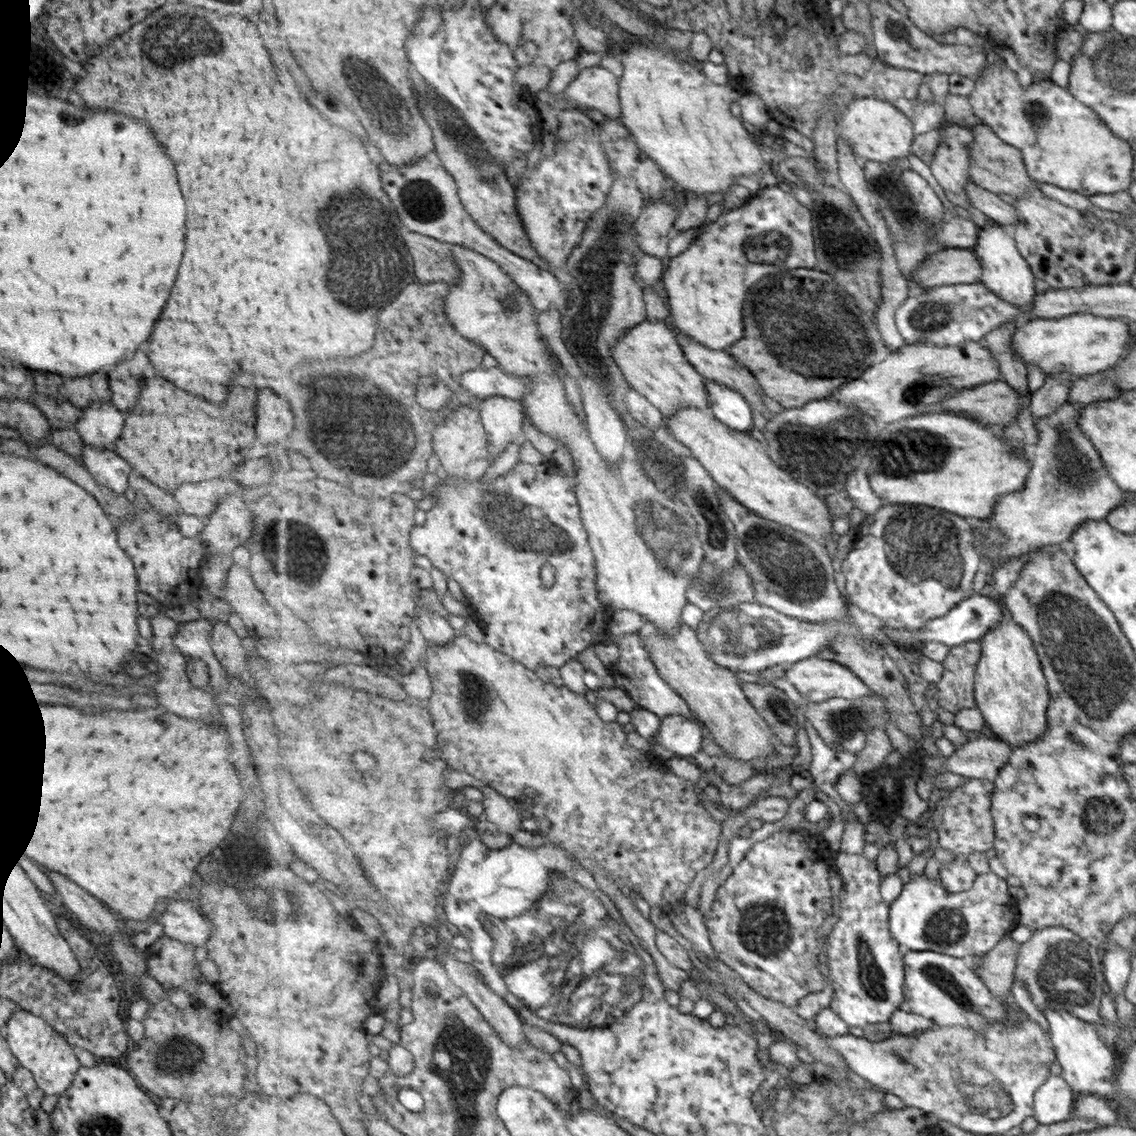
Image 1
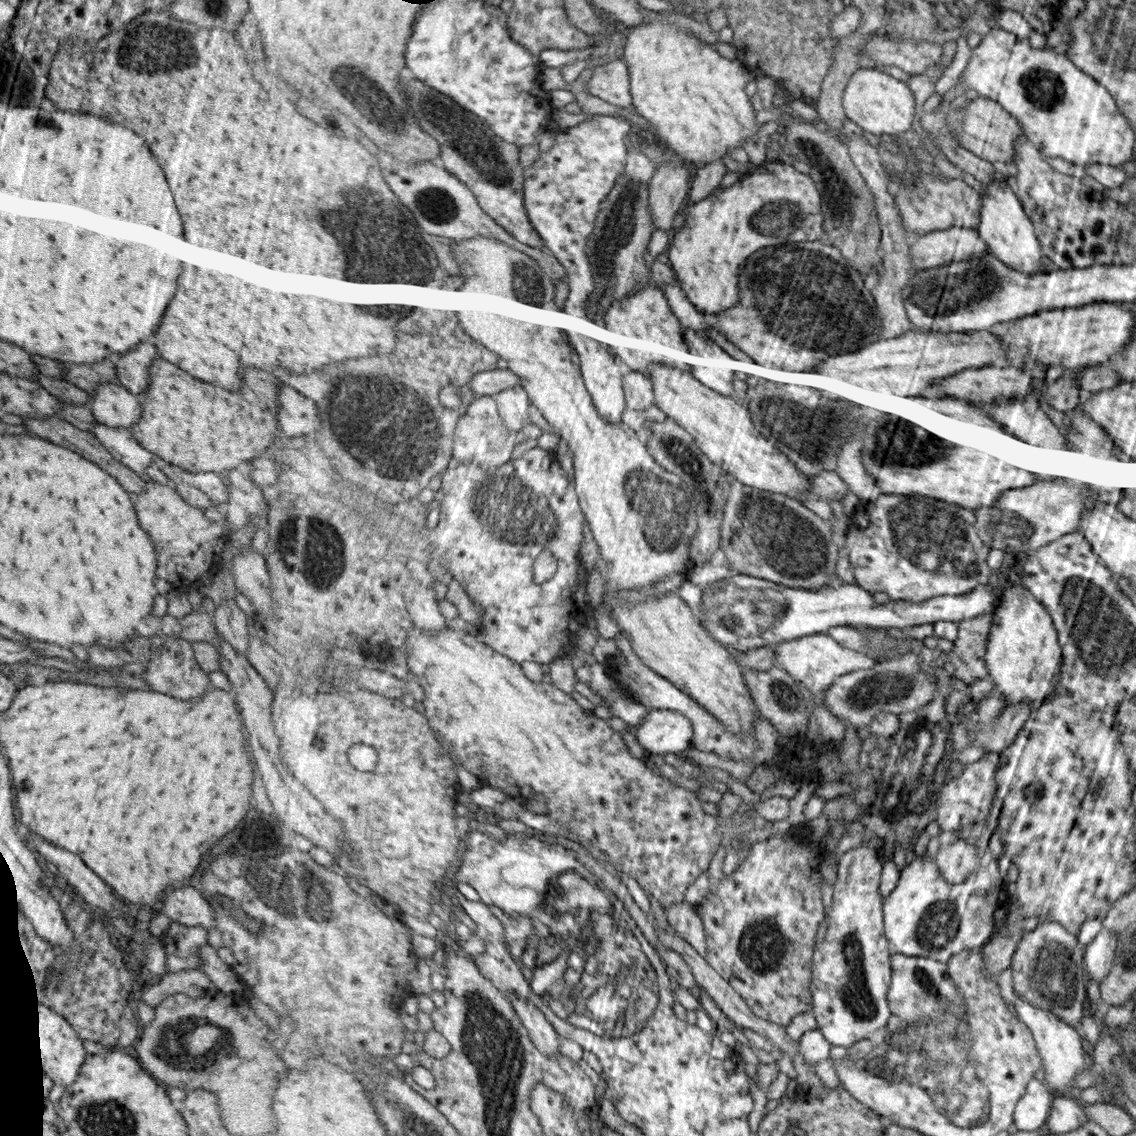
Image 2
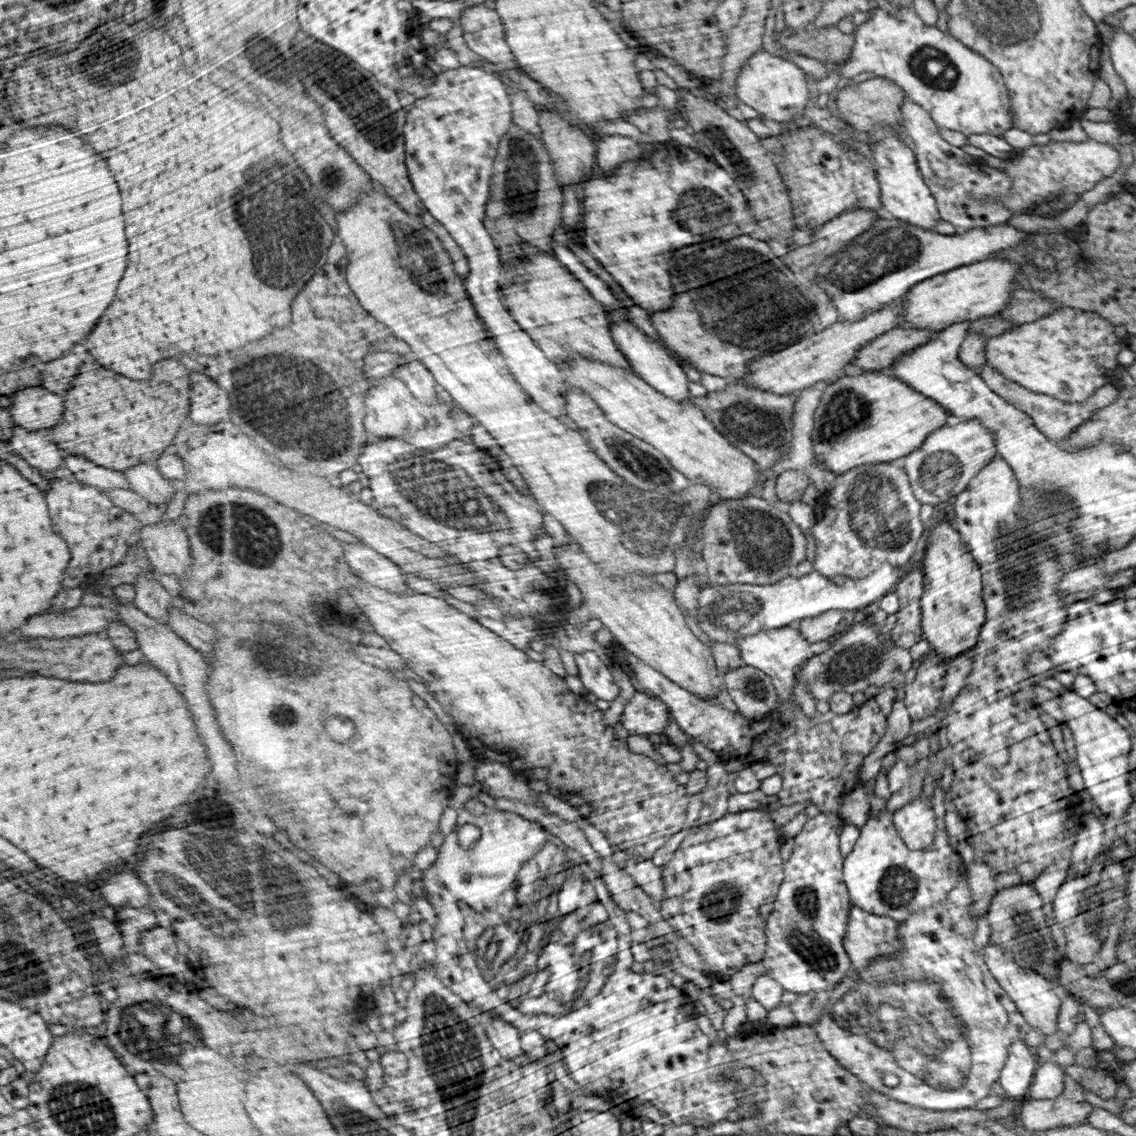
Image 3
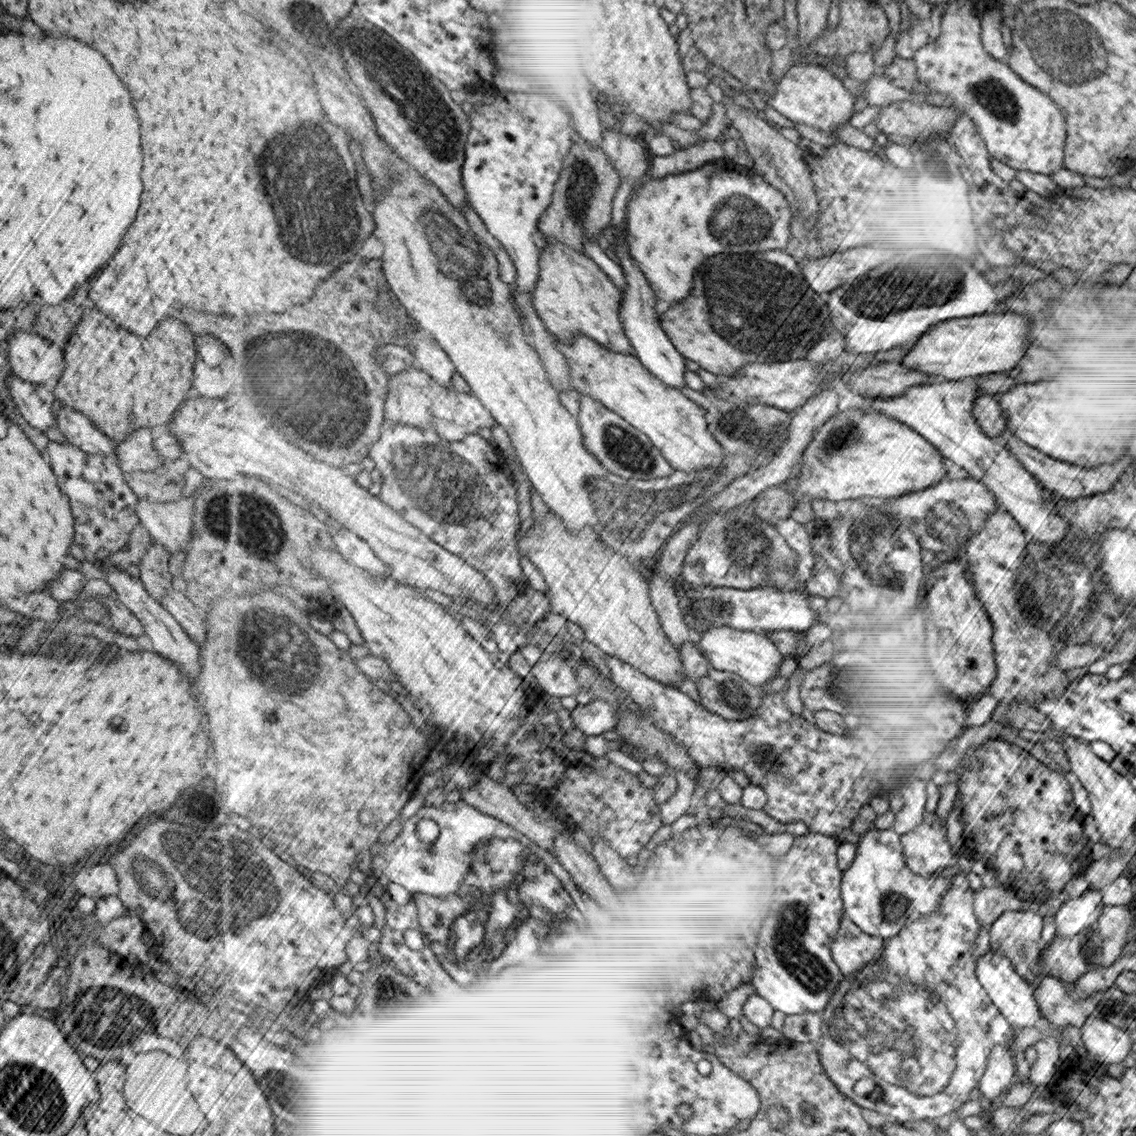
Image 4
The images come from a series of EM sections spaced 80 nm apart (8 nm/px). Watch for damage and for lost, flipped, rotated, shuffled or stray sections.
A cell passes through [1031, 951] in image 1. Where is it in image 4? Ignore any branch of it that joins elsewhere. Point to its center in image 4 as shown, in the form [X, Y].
[1015, 934]

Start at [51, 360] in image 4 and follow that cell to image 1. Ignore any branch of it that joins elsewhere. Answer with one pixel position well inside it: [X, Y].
[99, 424]

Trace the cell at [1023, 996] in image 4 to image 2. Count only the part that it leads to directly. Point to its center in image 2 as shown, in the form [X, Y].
[1061, 1055]

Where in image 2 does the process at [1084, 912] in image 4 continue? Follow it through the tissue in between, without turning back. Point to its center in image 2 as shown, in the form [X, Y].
[1100, 956]

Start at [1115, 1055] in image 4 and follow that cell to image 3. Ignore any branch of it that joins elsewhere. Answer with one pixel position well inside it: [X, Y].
[1125, 1028]

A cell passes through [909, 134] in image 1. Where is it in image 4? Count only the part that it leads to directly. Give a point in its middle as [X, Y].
[808, 94]

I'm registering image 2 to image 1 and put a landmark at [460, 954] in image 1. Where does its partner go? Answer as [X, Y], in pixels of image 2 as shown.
[483, 944]

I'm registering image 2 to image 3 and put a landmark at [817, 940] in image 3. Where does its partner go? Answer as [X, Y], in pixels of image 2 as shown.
[857, 989]

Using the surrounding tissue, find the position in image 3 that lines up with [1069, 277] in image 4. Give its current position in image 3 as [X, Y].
[1027, 228]

